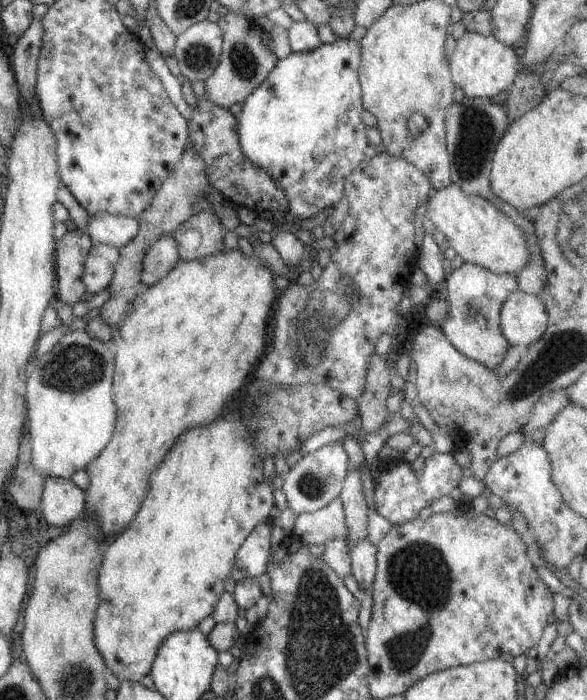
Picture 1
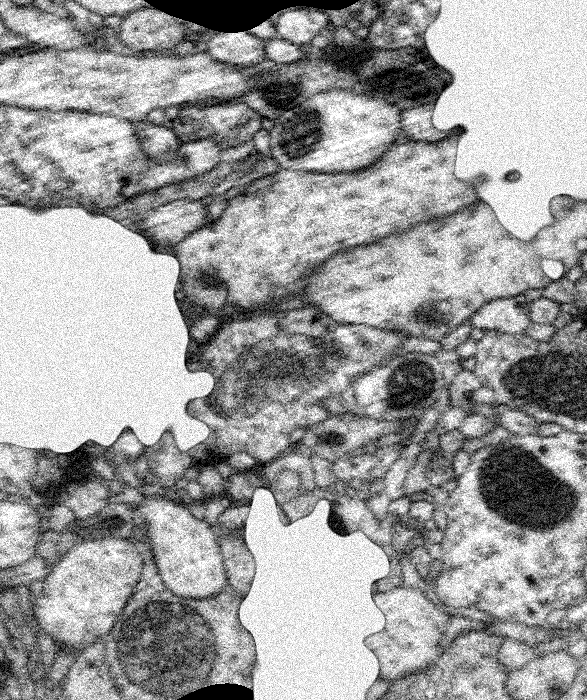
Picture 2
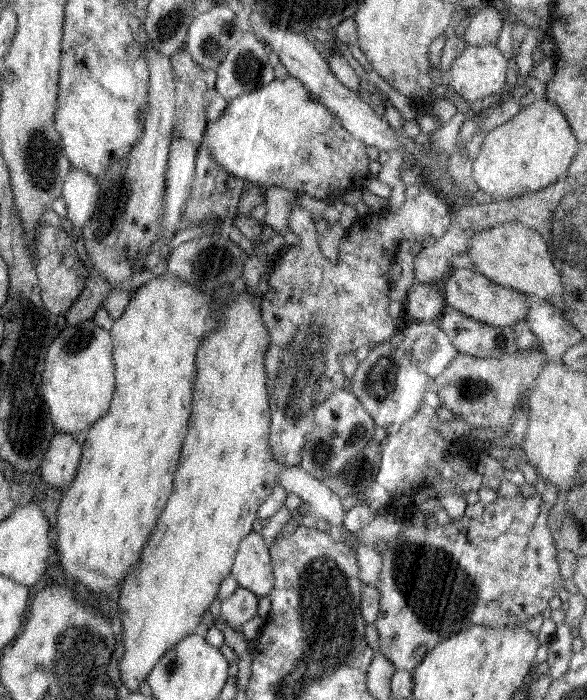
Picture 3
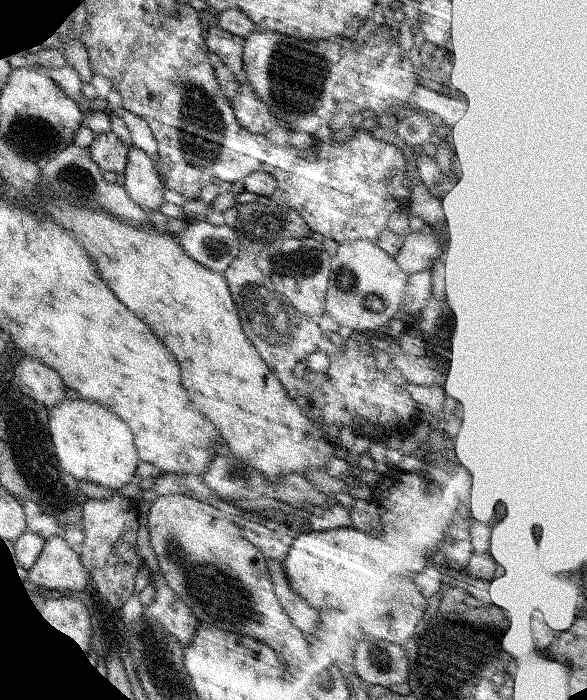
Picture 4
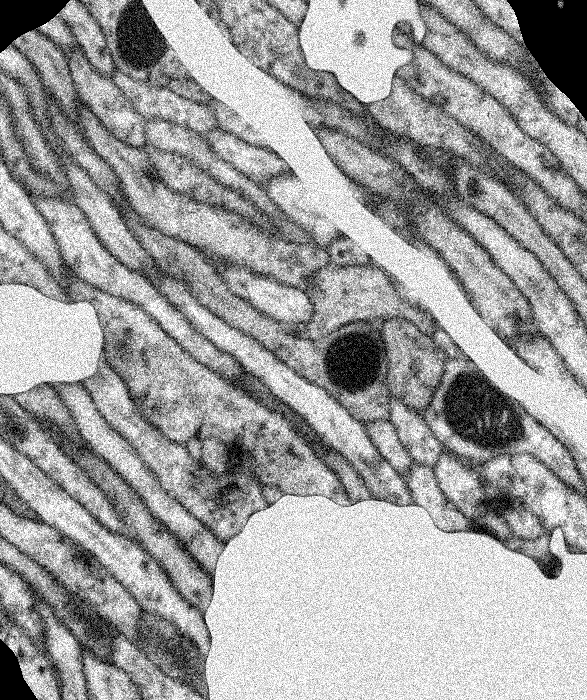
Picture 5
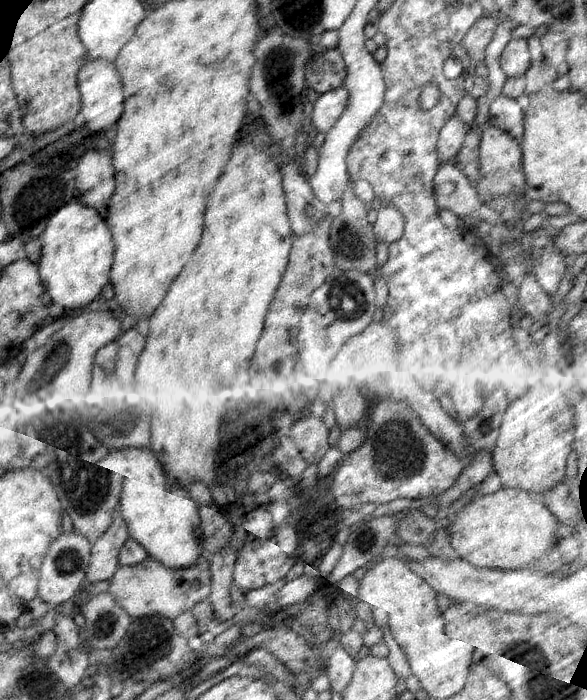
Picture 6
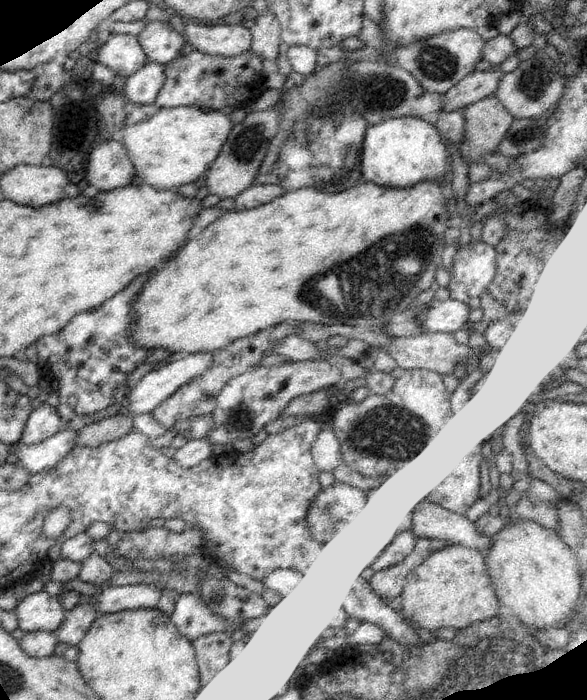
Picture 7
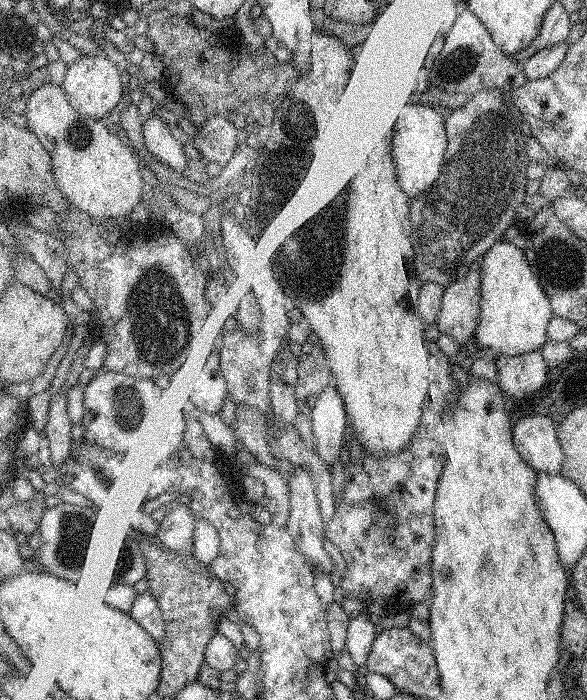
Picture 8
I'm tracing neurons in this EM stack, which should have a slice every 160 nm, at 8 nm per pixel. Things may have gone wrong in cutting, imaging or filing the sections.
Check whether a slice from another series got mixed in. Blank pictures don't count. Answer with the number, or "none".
5

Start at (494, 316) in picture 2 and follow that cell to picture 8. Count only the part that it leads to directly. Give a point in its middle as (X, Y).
(362, 637)

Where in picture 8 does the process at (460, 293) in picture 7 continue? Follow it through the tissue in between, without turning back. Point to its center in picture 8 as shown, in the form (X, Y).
(220, 140)

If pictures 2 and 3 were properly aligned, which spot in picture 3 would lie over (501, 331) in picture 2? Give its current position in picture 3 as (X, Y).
(269, 557)

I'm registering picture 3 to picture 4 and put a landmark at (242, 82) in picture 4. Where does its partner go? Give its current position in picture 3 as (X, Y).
(384, 614)

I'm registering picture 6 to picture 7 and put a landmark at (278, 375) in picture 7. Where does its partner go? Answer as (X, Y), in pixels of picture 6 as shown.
(305, 341)

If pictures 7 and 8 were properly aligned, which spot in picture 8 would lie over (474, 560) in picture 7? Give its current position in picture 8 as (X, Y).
(35, 320)

